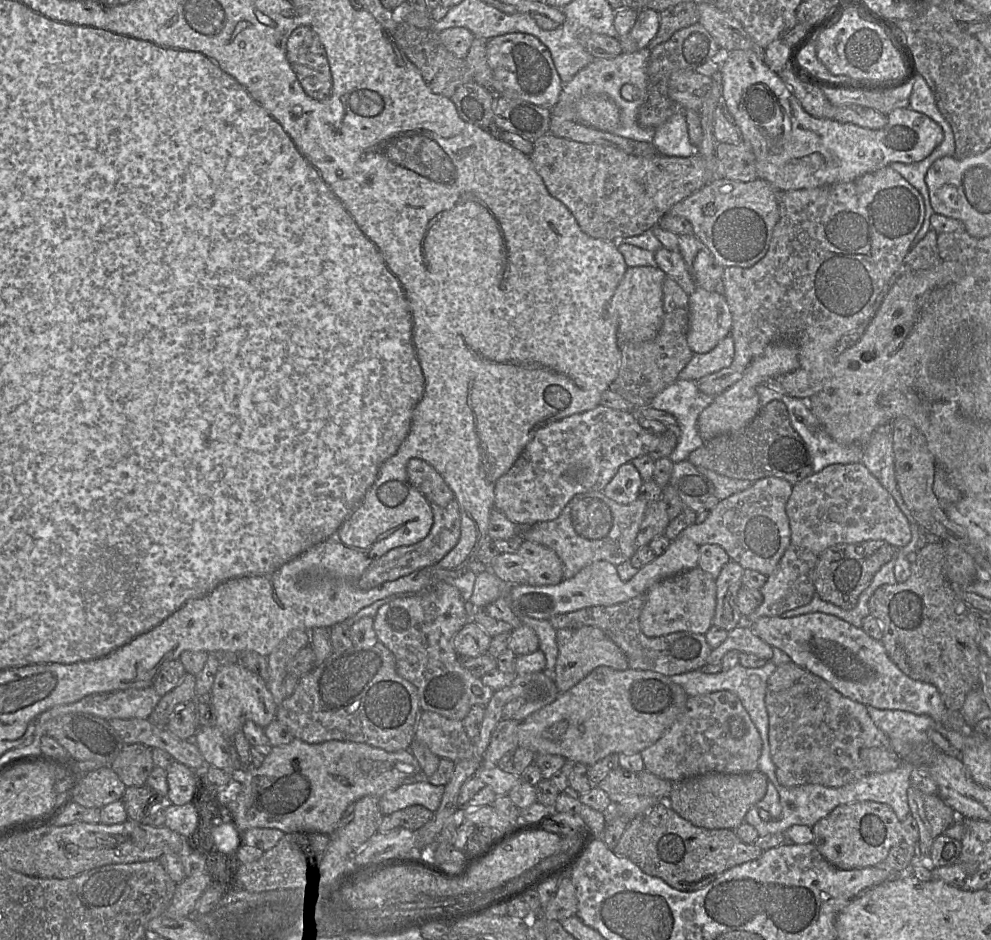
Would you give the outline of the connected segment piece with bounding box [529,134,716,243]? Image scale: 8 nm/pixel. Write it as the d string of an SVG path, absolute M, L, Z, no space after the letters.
M552 134L533 142L529 158L549 193L570 210L584 233L615 243L659 225L661 217L673 205L716 179L715 156L637 156L614 147L572 141Z

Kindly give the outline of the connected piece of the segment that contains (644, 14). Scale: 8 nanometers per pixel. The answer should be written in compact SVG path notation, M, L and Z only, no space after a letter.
M651 8L638 11L632 29L618 38L623 53L632 53L647 48L659 29L659 13Z

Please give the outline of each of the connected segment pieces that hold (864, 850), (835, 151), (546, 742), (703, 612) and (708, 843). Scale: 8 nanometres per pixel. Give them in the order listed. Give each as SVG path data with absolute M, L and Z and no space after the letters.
M862 801L837 806L813 827L813 844L823 858L841 870L873 867L882 863L890 849L903 841L901 821L884 803Z
M750 50L722 51L721 96L722 104L738 128L742 142L748 144L754 153L758 179L769 182L778 191L846 183L893 162L920 162L941 144L944 137L941 127L936 122L909 107L893 110L887 116L887 124L879 130L815 118L804 111L778 73L773 72Z
M599 666L591 671L584 679L582 679L571 689L566 692L559 693L557 698L552 703L540 708L524 720L520 721L517 727L518 745L520 747L530 749L537 754L560 755L565 758L567 762L582 763L587 766L596 763L609 754L640 753L642 750L648 748L656 741L658 741L660 737L665 733L665 731L681 715L685 708L687 698L688 696L682 687L675 684L670 677L664 676L660 673L653 671L635 670L631 668L628 668L626 670L615 670L607 666Z
M698 566L659 581L645 595L646 601L639 622L642 632L649 637L659 637L680 631L704 635L713 625L716 582Z
M660 802L643 816L631 843L629 858L647 875L660 878L681 892L694 892L708 885L726 870L758 859L762 853L763 851L755 845L742 842L734 830L695 826L672 810L666 802Z

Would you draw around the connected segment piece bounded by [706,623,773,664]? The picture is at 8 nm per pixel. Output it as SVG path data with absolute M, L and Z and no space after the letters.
M742 623L728 631L724 642L710 651L706 664L720 663L723 656L731 650L750 653L767 661L771 661L773 655L771 646L756 636L749 625Z

